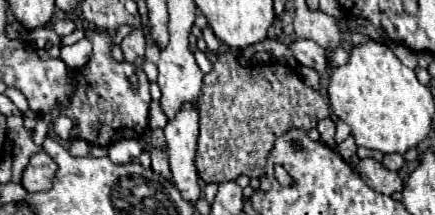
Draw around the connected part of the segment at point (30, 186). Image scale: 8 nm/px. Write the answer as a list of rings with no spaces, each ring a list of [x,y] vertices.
[[[39,151],[31,157],[29,165],[25,167],[25,173],[21,177],[21,185],[27,189],[27,193],[47,191],[53,185],[55,171],[57,171],[55,161],[45,151]]]

